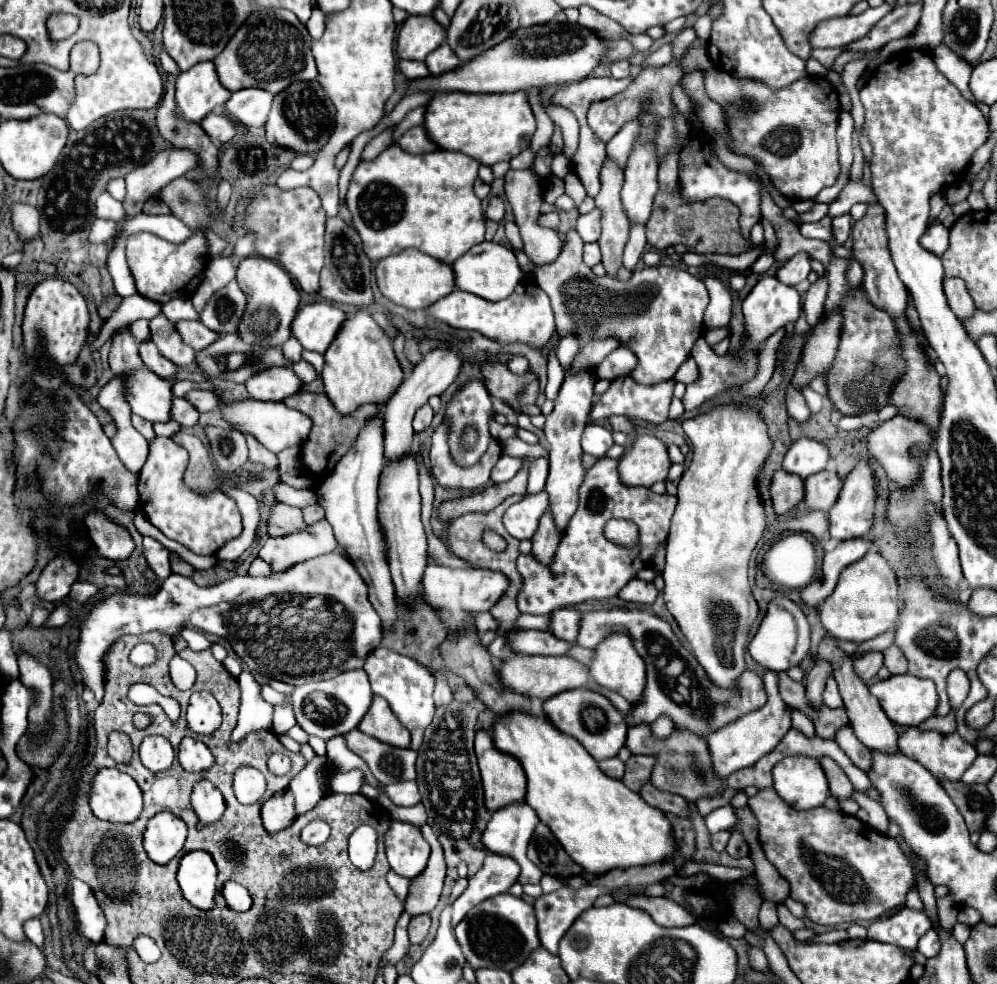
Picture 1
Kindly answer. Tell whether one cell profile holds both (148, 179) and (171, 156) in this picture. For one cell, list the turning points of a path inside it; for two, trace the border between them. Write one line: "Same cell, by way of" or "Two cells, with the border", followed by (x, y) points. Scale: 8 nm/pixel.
Same cell, by way of (169, 170)

